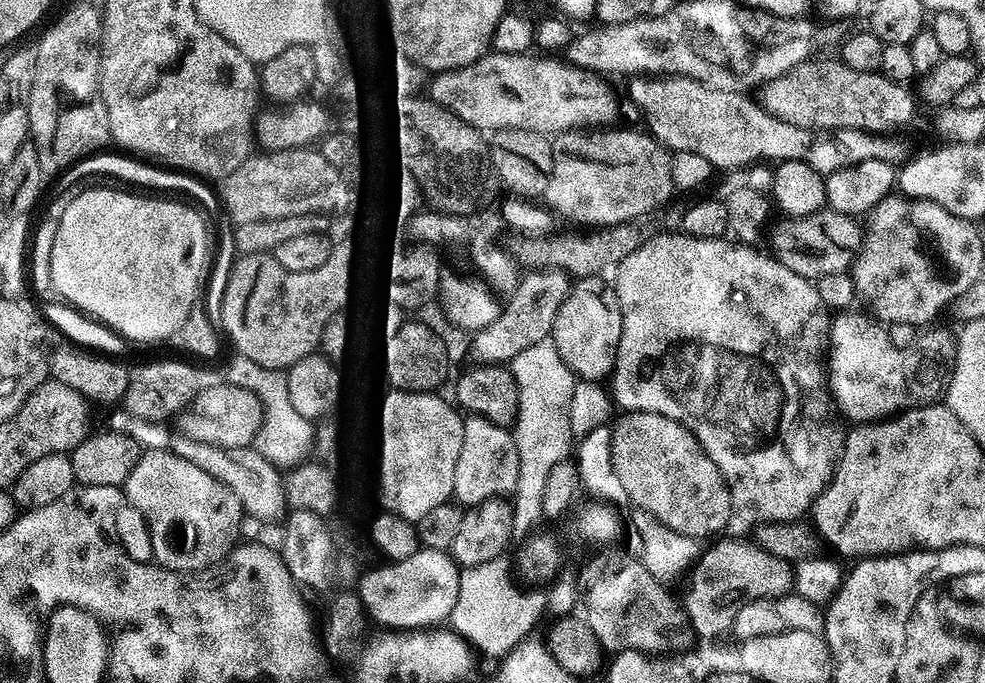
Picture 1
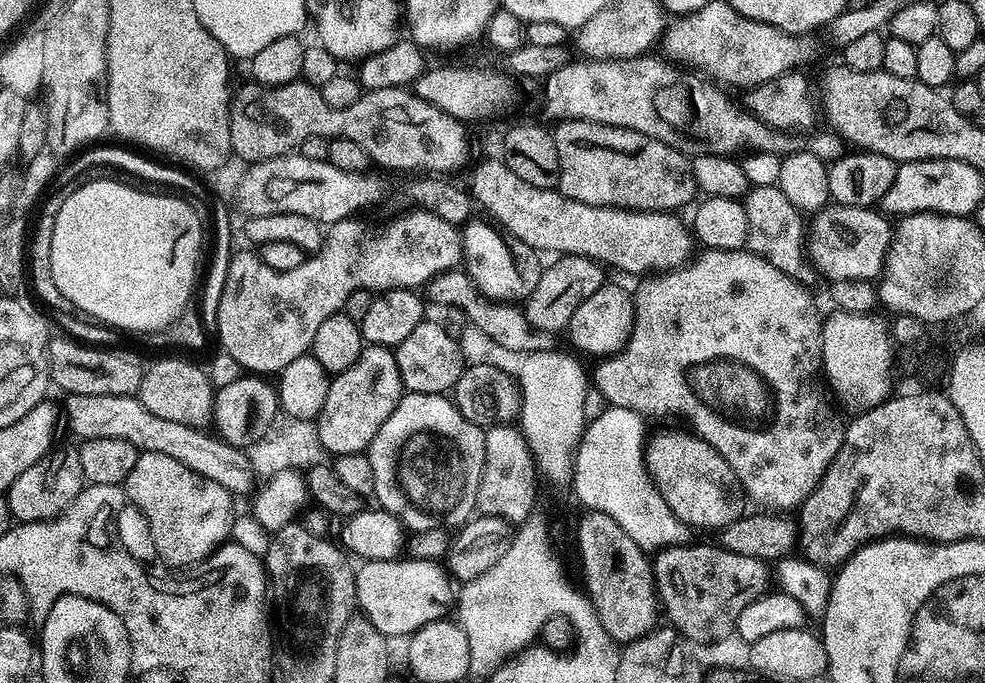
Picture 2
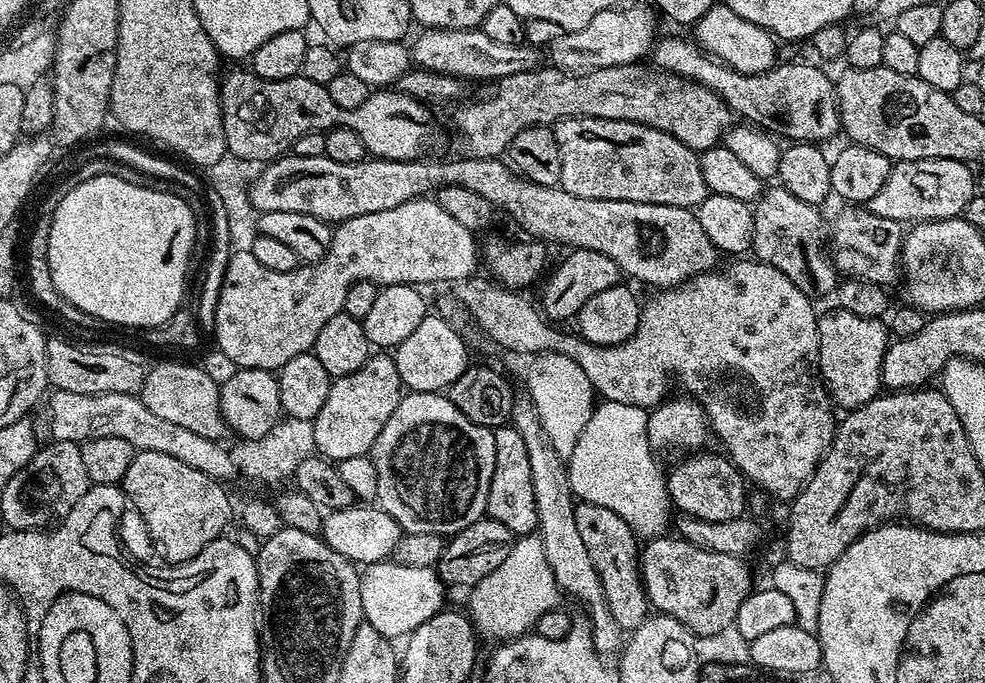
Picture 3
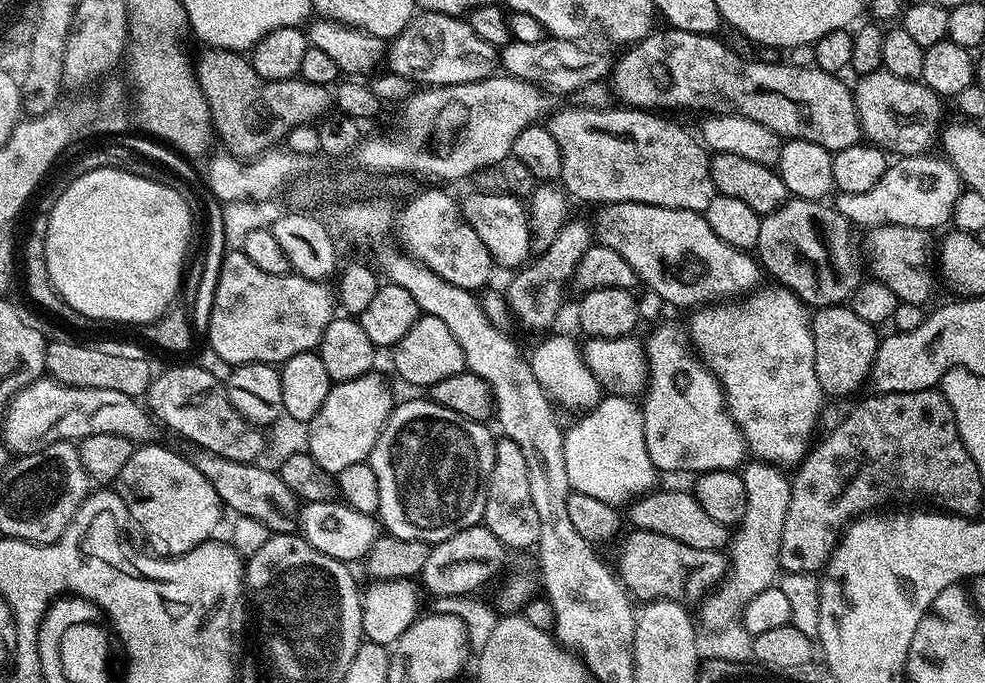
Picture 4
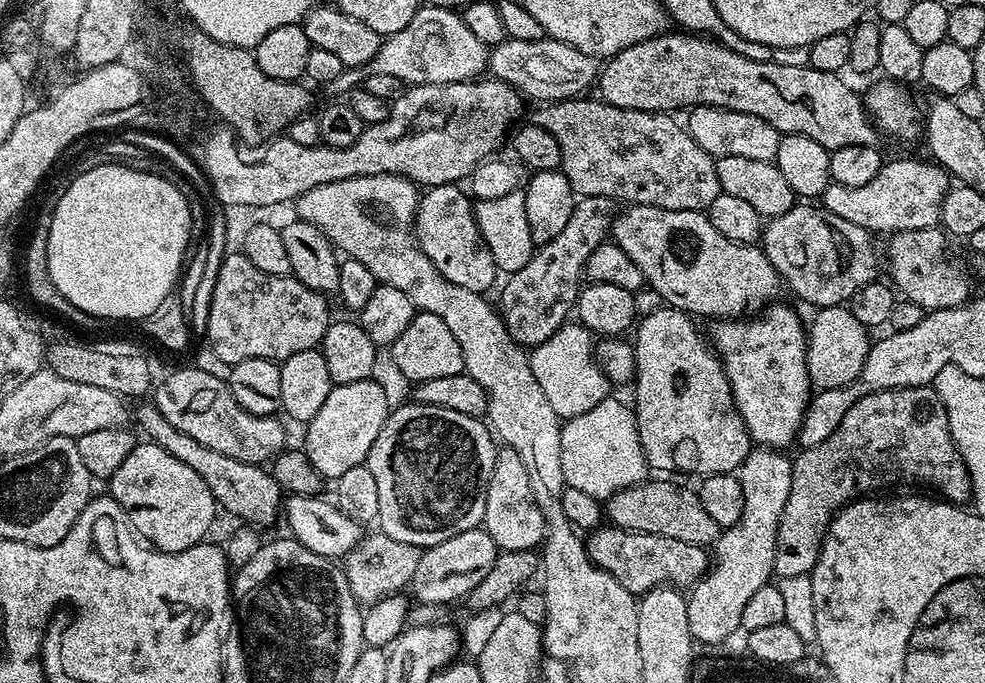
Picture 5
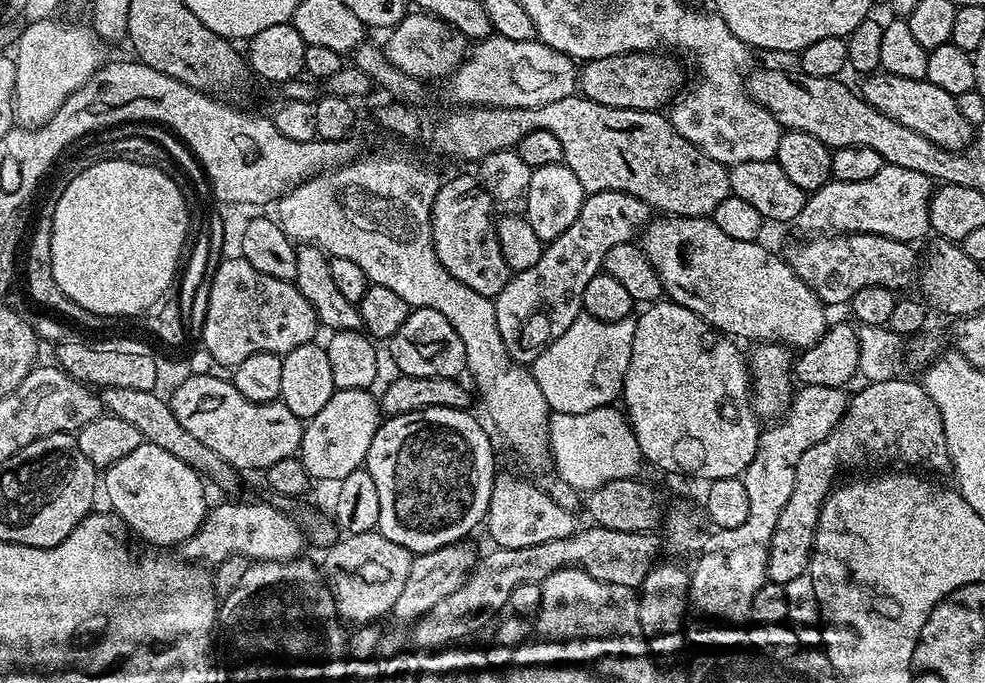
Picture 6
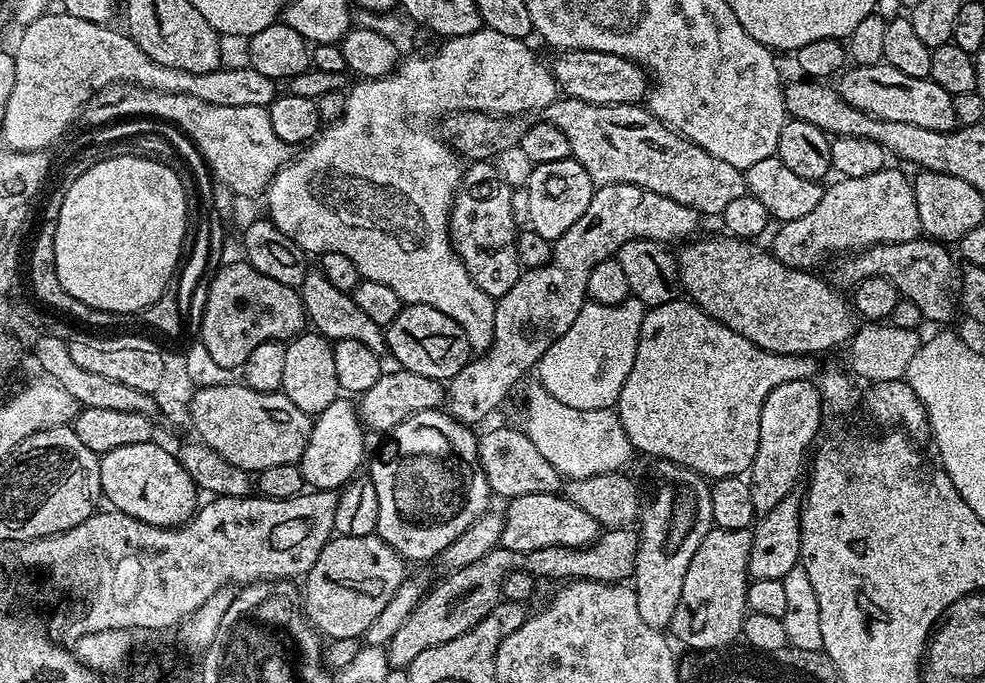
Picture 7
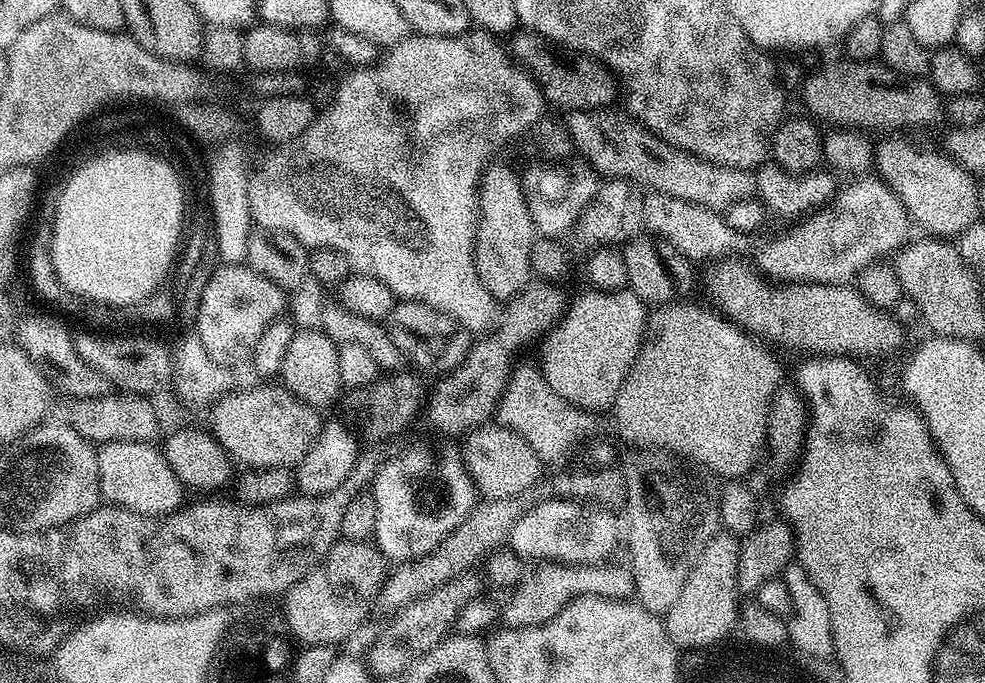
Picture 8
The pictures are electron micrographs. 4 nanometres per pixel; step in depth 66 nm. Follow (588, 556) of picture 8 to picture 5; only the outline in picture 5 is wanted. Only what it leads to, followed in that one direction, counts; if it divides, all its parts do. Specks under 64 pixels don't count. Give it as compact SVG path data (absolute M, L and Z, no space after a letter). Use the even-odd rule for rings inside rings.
M497 447L492 472L486 477L482 488L484 501L484 531L494 538L497 549L506 552L536 550L544 542L544 519L538 502L534 502L534 490L530 490L530 477L526 475L526 465L513 448Z

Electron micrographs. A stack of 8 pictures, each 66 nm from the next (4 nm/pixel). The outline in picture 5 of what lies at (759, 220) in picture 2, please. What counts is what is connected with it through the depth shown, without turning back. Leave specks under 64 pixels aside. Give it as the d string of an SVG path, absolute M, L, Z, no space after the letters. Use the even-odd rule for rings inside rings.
M797 202L792 205L790 210L786 210L786 214L771 217L771 219L769 219L764 226L762 247L764 249L764 253L766 254L766 258L770 258L770 266L774 266L774 270L780 276L781 281L783 281L787 287L789 284L789 286L792 287L793 290L796 291L806 303L813 304L813 309L819 310L821 308L835 308L837 306L844 306L847 305L848 299L850 299L852 295L856 293L856 291L858 291L862 286L873 283L873 281L879 277L876 275L878 275L879 272L882 272L882 252L881 249L880 252L878 249L876 249L877 237L873 235L873 233L867 232L867 230L862 226L854 226L854 222L846 222L842 218L838 218L838 214L827 212L823 206L816 205L815 208L815 206L812 204L815 203Z

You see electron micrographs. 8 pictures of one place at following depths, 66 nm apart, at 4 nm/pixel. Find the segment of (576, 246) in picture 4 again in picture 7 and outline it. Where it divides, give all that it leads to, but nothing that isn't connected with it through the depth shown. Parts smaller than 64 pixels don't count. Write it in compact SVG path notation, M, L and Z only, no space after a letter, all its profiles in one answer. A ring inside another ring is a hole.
M602 184L599 185L593 191L592 197L590 198L590 206L586 206L586 211L582 214L582 218L578 218L578 222L574 222L574 226L570 226L570 230L566 230L566 234L562 234L552 244L552 256L542 266L537 268L529 268L521 271L518 282L514 282L514 286L510 286L510 290L506 290L506 294L502 294L496 300L496 313L494 314L494 338L492 344L488 348L487 352L477 355L475 358L469 359L466 366L462 366L462 370L458 370L458 374L454 374L454 378L447 381L446 384L446 411L448 415L454 417L456 420L461 420L463 424L469 426L477 426L500 403L503 402L507 396L508 391L511 390L512 386L519 382L528 371L530 373L537 367L539 361L546 354L550 346L554 345L556 339L561 338L562 334L566 333L566 330L570 329L573 325L574 320L578 316L578 312L582 310L584 304L588 300L588 291L586 290L586 282L590 282L590 270L594 270L594 266L598 266L598 262L615 257L616 251L622 246L626 246L626 242L634 242L635 240L659 240L661 242L669 242L668 240L680 240L679 242L688 242L697 235L696 232L700 228L702 223L702 217L700 213L695 212L693 208L687 208L682 206L678 202L674 202L672 198L662 198L660 194L654 194L654 190L646 190L642 186L630 186L629 184Z

